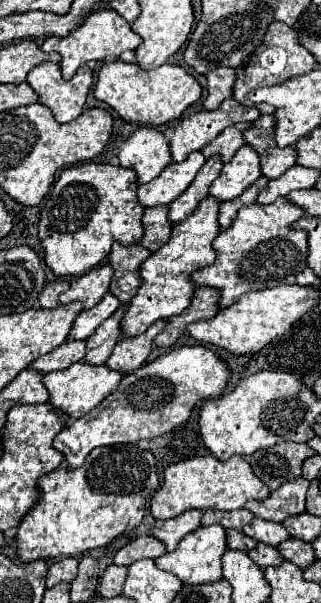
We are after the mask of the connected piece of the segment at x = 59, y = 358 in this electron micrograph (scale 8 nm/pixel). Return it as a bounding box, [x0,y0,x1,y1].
[30,339,86,373]

